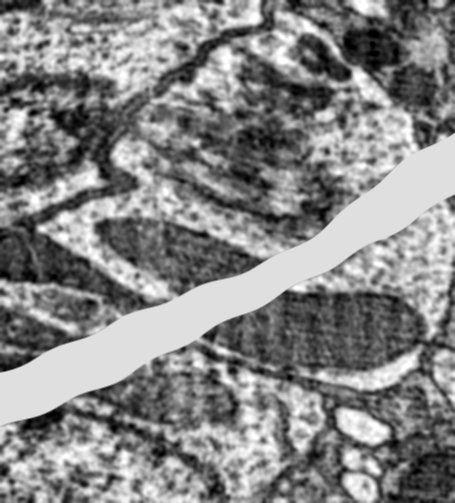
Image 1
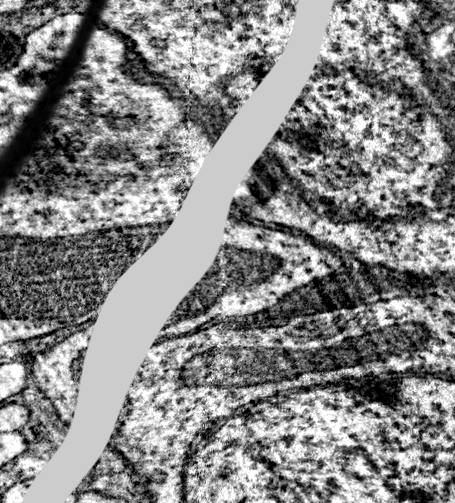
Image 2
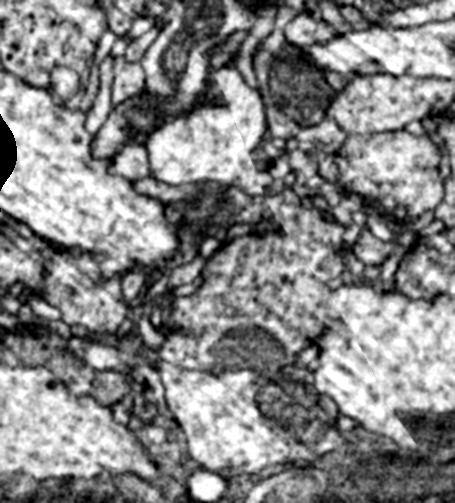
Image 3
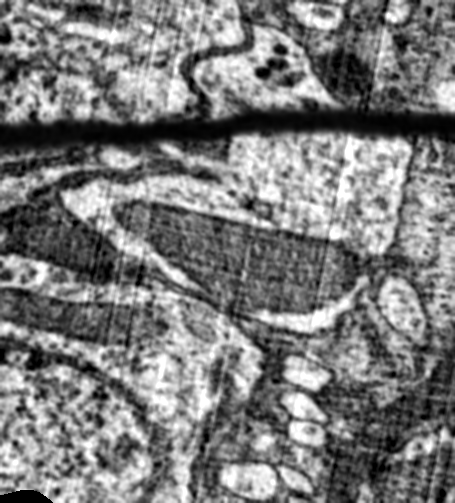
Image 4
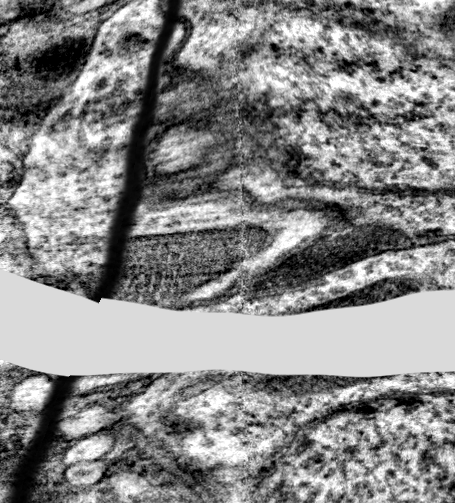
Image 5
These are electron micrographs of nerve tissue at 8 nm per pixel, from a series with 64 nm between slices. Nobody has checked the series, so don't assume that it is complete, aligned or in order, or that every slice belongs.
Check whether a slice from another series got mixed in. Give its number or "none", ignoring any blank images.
3

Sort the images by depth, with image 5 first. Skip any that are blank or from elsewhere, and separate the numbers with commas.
5, 4, 2, 1

